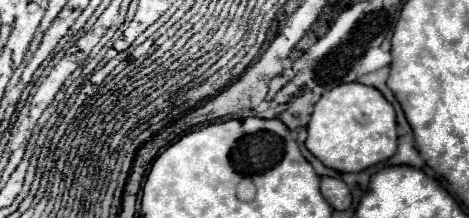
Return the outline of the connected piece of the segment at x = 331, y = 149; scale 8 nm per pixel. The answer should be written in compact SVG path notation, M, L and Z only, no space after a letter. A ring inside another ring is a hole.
M358 82L340 84L326 92L316 102L308 122L306 148L336 172L360 172L376 166L396 152L396 142L394 106L376 88Z

